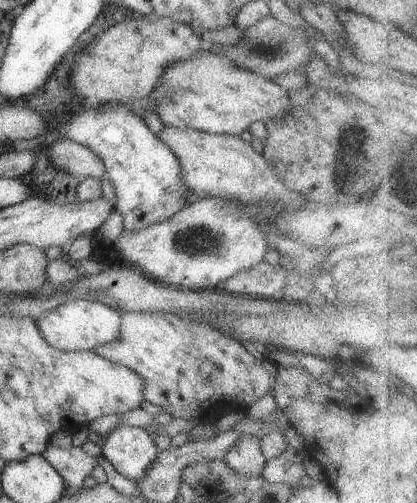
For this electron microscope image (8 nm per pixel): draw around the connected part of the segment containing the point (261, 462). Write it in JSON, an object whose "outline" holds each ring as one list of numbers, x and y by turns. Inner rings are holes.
{"outline":[[240,433,235,444,229,448,222,459,233,474,242,474,247,477,258,477,268,460,265,459,259,446,256,434]]}

